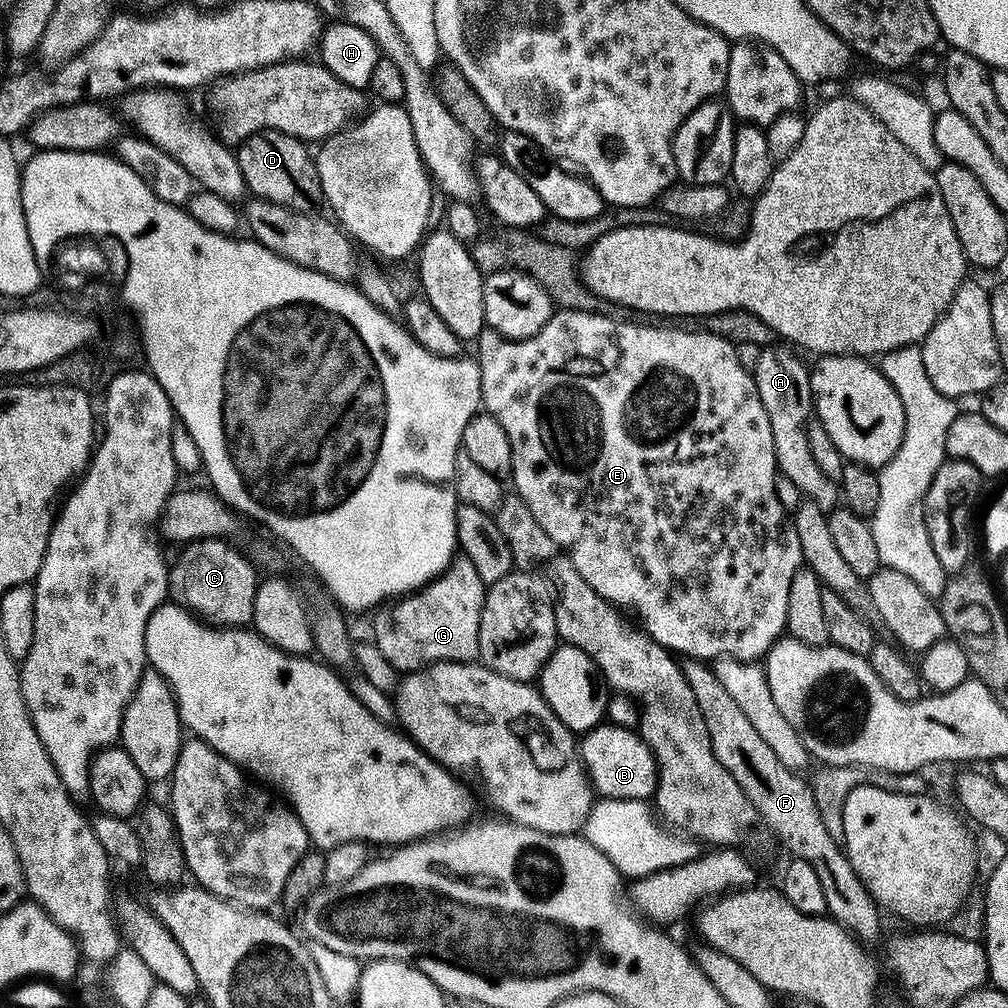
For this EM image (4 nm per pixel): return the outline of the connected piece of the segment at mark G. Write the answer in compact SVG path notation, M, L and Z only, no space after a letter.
M457 555L441 576L391 606L381 607L371 617L371 639L400 674L419 672L432 664L473 663L480 655L478 622L482 618L485 591L486 586L478 578L478 570L474 570L470 558Z

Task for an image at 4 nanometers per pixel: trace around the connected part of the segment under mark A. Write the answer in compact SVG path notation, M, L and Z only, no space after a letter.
M775 343L769 348L761 347L758 366L753 370L752 377L758 386L758 398L762 398L762 406L766 406L766 418L770 418L776 467L779 475L794 482L805 501L814 502L825 513L829 513L841 503L842 493L836 482L822 474L810 454L807 428L814 416L810 368L795 356L797 353L787 343Z

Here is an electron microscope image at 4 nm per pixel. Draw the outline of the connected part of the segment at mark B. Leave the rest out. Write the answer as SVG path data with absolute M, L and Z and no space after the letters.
M607 722L583 733L578 744L580 761L588 773L597 797L605 800L647 801L656 794L656 759L640 737L639 731L631 728L615 728Z

